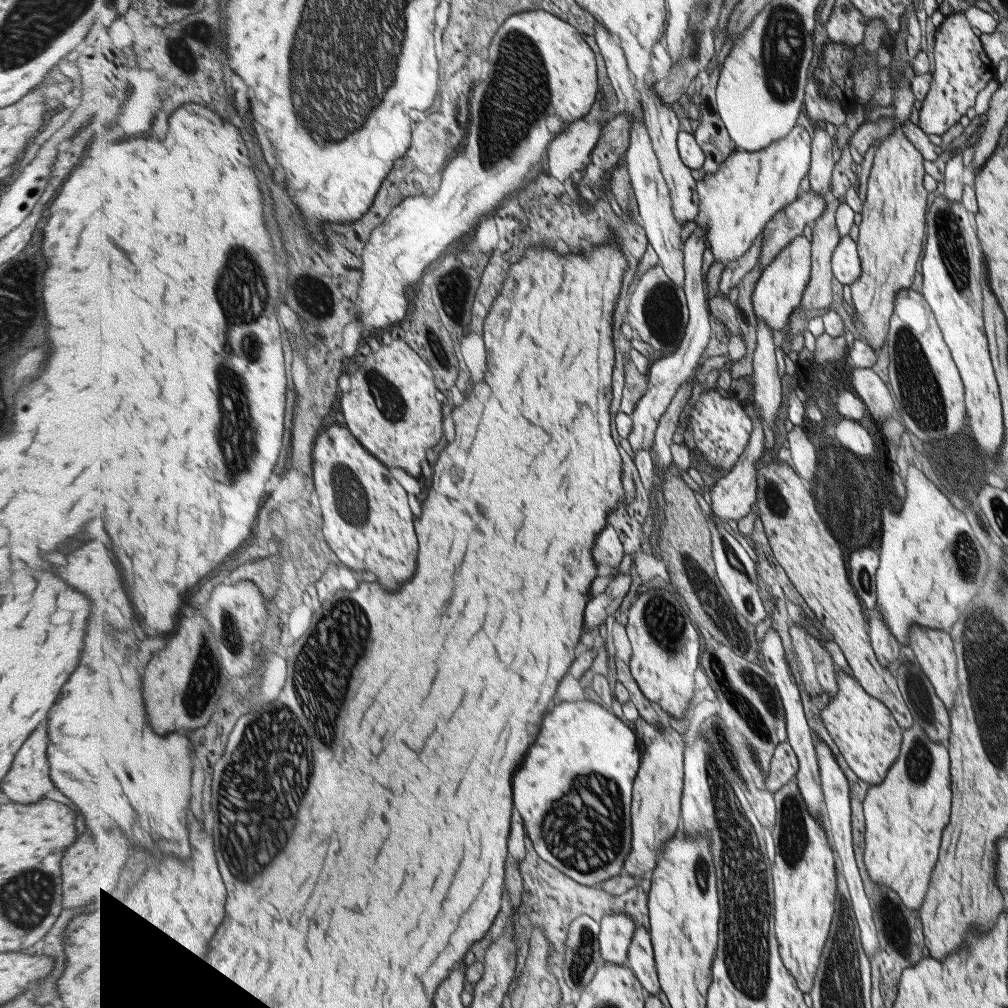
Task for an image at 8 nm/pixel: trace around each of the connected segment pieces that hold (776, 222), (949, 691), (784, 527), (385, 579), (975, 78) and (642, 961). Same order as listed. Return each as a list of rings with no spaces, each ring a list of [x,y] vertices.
[[[810,190],[797,196],[785,209],[773,214],[761,232],[762,241],[758,267],[762,271],[773,262],[778,252],[796,236],[807,232],[808,226],[819,218],[825,209],[826,200]]]
[[[910,626],[908,629],[908,644],[913,652],[913,659],[925,674],[927,681],[931,684],[937,698],[942,702],[947,710],[954,705],[956,692],[959,691],[959,682],[956,674],[956,656],[951,637],[943,630],[933,630],[924,626]]]
[[[778,460],[764,467],[759,466],[758,487],[756,514],[762,522],[775,560],[821,626],[827,628],[827,632],[831,634],[833,642],[837,644],[851,669],[851,677],[857,680],[863,691],[890,707],[890,713],[899,726],[909,728],[914,723],[913,717],[891,674],[885,666],[875,662],[869,646],[870,638],[867,638],[868,624],[865,624],[865,618],[861,614],[858,595],[855,594],[854,587],[849,586],[843,554],[835,538],[829,534],[823,520],[815,512],[811,494],[801,486],[801,480],[795,476],[793,469]]]
[[[327,424],[318,436],[314,446],[314,481],[325,512],[324,536],[327,544],[337,552],[341,562],[353,570],[375,572],[379,582],[387,590],[399,590],[403,582],[413,578],[417,570],[419,542],[415,532],[415,520],[409,506],[405,488],[394,477],[394,472],[363,446],[363,443],[343,424]]]
[[[953,12],[944,17],[934,33],[933,72],[929,90],[918,110],[918,128],[927,136],[942,136],[968,108],[972,108],[977,93],[985,88],[994,76],[995,68],[981,50],[979,38],[967,24],[966,15]]]
[[[644,926],[638,927],[635,931],[629,949],[627,965],[631,967],[649,994],[657,996],[661,992],[662,985],[656,967],[652,936]]]

